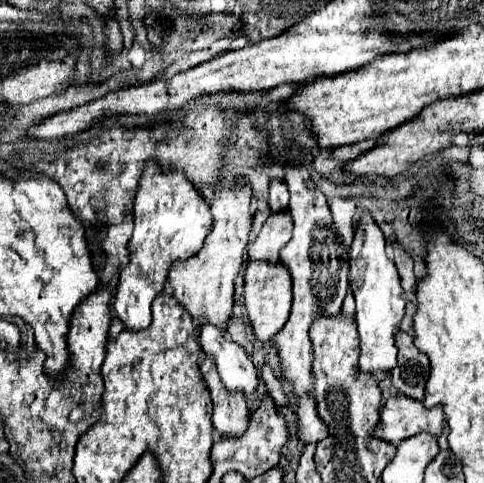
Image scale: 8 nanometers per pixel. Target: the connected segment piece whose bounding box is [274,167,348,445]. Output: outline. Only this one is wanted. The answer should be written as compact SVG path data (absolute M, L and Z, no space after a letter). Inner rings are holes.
M286 167L286 185L290 191L290 215L294 219L292 239L280 253L280 263L288 269L292 277L292 313L278 337L274 337L282 377L292 383L292 393L296 399L296 437L302 445L318 443L326 437L326 427L318 421L314 411L314 399L310 391L314 387L314 377L310 371L310 337L308 329L318 317L334 317L340 313L346 289L348 289L348 249L342 245L338 233L332 227L332 213L326 197L316 189L308 171L304 167Z

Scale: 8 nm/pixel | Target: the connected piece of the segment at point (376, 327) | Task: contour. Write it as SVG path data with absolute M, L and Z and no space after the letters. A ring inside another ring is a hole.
M364 213L356 229L350 247L350 287L356 299L356 325L360 333L360 371L364 373L386 373L398 365L396 333L404 317L406 301L402 297L402 285L394 261L386 255L386 241L380 227L374 223L370 213Z

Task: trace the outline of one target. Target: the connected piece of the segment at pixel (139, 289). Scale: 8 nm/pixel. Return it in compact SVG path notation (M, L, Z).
M154 161L146 163L136 201L134 233L130 239L130 265L122 269L112 311L130 331L142 331L152 321L152 301L162 293L168 271L176 261L194 257L212 229L212 213L202 195L182 173L160 171Z

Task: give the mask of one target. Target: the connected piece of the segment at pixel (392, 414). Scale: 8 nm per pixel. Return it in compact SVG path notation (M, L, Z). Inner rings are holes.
M390 397L380 411L380 423L374 429L374 435L390 443L400 443L418 433L430 433L434 439L438 439L442 435L442 427L442 407L426 409L416 399Z

